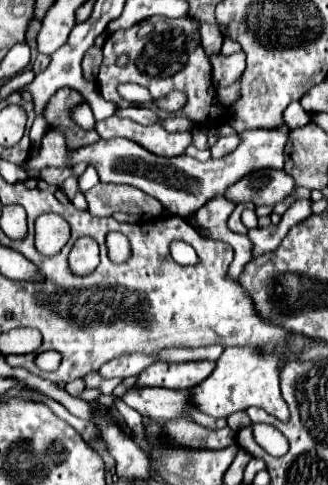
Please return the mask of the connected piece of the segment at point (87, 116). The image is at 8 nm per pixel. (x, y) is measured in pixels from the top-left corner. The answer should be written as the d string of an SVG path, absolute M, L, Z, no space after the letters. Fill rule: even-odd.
M79 111L79 113L71 113L71 119L75 125L79 125L85 131L91 131L95 127L95 117L91 111Z

